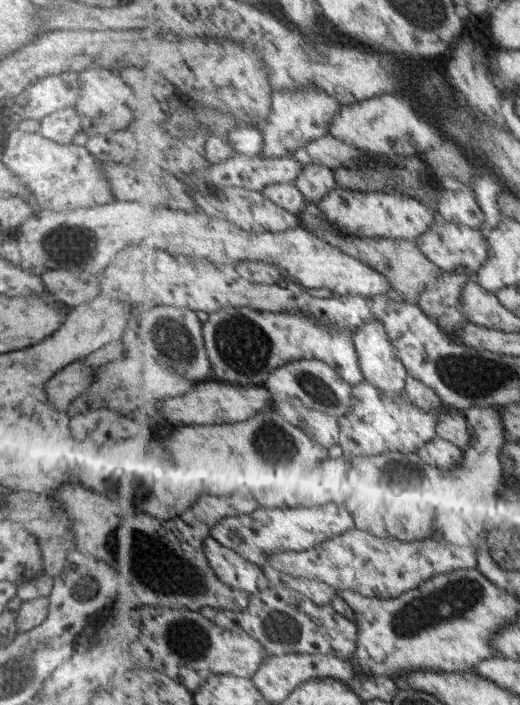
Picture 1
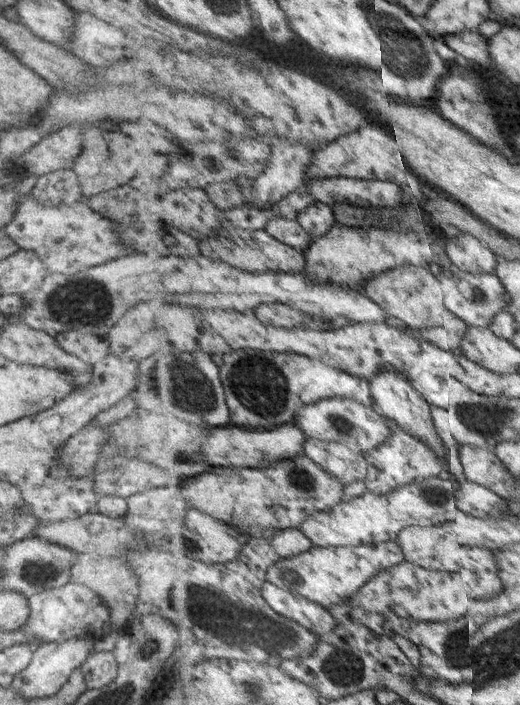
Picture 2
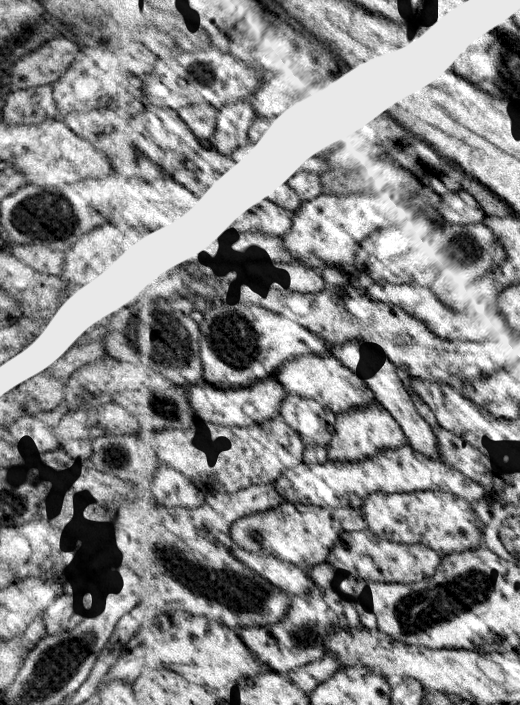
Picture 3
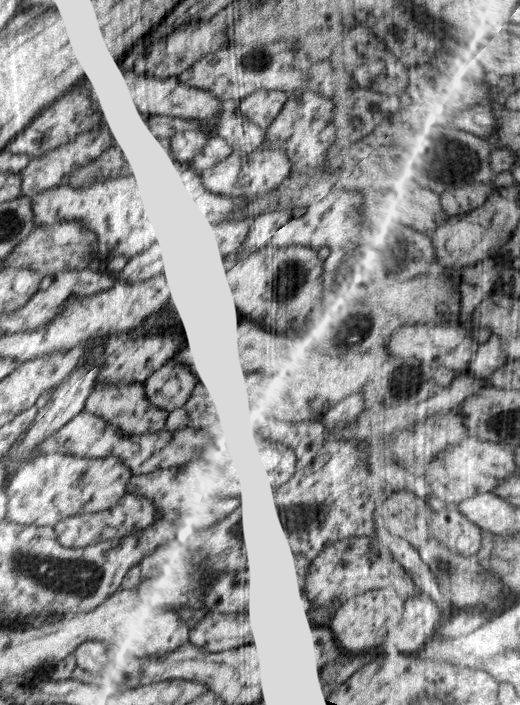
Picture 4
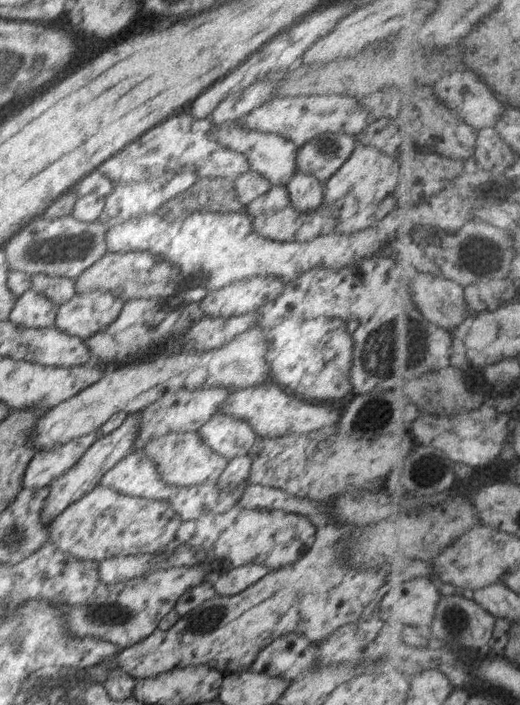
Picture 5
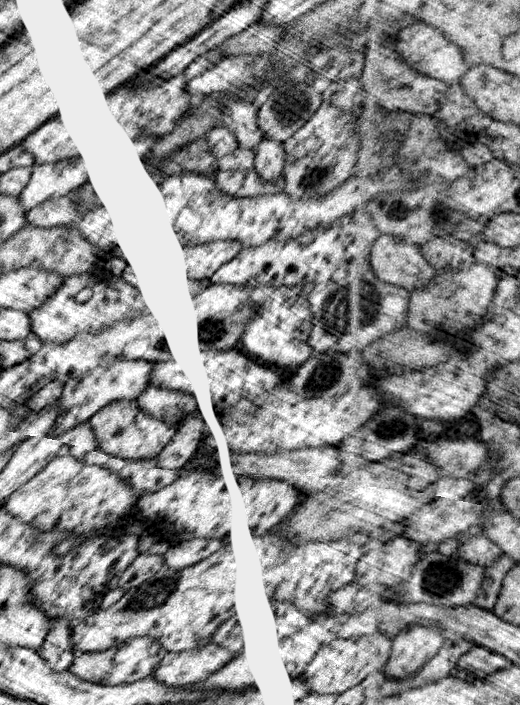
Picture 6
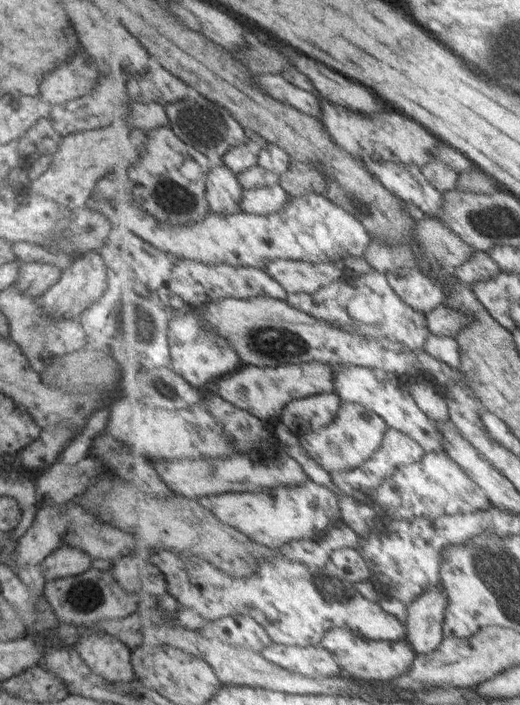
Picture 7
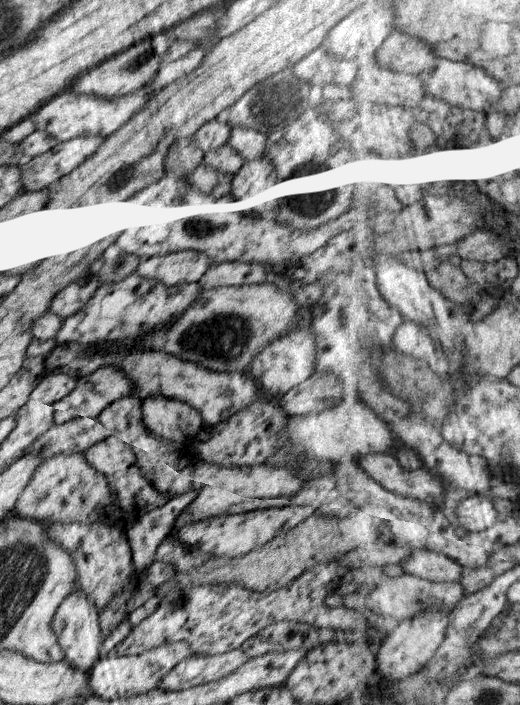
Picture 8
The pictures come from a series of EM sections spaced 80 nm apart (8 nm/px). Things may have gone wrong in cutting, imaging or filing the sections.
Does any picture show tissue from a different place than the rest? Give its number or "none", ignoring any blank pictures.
none

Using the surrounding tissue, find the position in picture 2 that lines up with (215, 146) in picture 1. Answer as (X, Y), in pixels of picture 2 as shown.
(216, 190)

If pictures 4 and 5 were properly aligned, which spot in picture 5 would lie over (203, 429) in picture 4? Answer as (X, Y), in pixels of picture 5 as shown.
(254, 477)

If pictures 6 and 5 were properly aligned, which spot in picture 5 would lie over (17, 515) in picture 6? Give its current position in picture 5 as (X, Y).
(62, 542)

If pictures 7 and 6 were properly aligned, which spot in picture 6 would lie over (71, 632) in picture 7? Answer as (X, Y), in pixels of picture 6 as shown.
(455, 615)

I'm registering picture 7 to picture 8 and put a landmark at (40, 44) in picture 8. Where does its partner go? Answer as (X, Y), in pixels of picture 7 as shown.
(442, 71)

